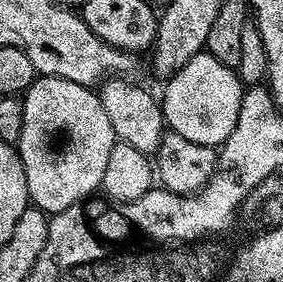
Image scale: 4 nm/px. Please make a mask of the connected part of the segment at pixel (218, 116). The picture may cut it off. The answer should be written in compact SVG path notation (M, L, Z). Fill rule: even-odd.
M198 53L165 83L166 91L160 94L162 116L173 133L192 140L192 144L221 147L232 136L236 120L240 116L240 104L244 85L235 67L220 64L216 56Z

